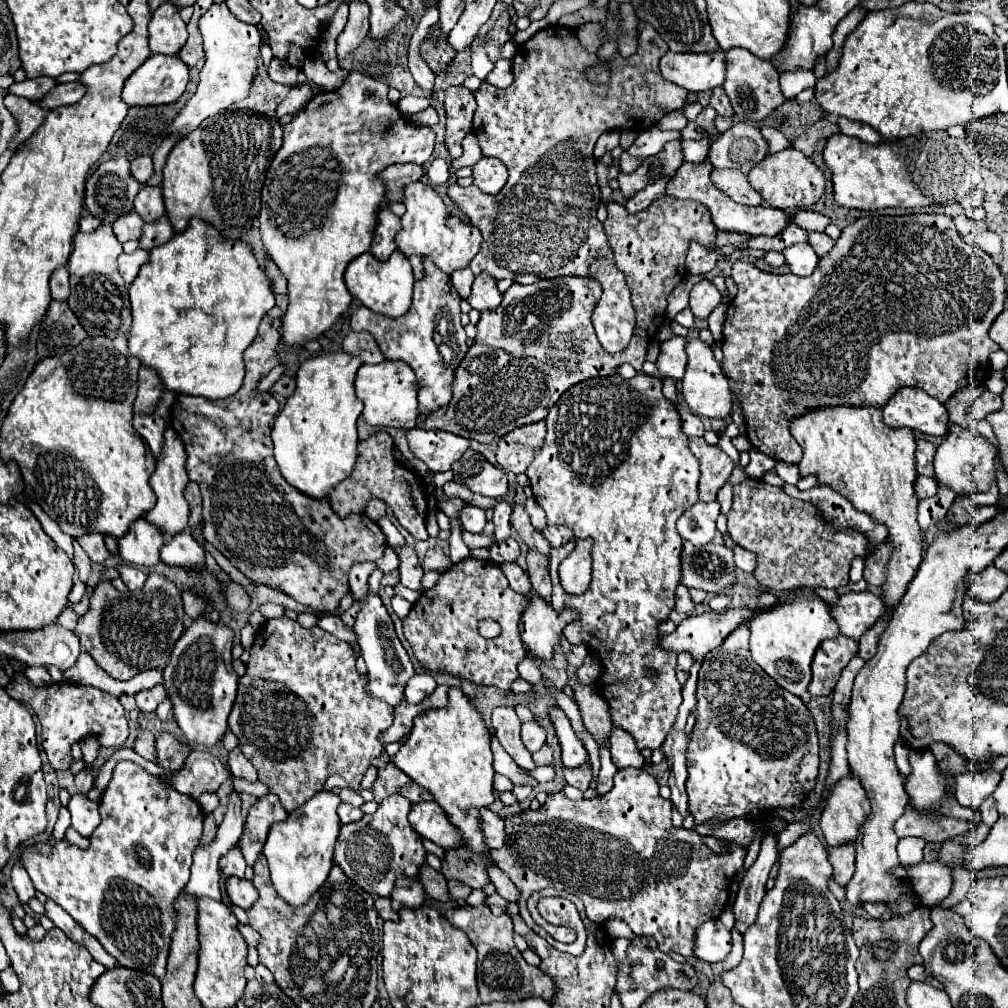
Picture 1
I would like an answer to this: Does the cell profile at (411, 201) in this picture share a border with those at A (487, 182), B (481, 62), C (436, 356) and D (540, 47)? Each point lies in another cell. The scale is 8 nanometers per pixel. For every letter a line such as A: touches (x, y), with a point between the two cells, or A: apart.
A: apart
B: apart
C: touches (436, 265)
D: touches (480, 244)

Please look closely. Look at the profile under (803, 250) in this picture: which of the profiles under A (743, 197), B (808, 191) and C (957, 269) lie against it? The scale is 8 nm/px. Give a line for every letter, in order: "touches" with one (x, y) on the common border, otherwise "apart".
A: apart
B: apart
C: touches (807, 275)

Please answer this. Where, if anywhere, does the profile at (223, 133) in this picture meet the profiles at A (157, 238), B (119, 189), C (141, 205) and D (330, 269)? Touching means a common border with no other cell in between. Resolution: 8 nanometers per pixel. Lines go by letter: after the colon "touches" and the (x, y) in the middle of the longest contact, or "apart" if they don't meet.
A: touches (170, 223)
B: apart
C: touches (163, 199)
D: touches (266, 170)

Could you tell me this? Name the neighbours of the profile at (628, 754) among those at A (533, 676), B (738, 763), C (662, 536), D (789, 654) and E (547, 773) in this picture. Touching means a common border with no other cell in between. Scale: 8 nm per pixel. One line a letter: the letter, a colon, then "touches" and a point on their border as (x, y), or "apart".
A: apart
B: apart
C: touches (628, 733)
D: apart
E: apart

